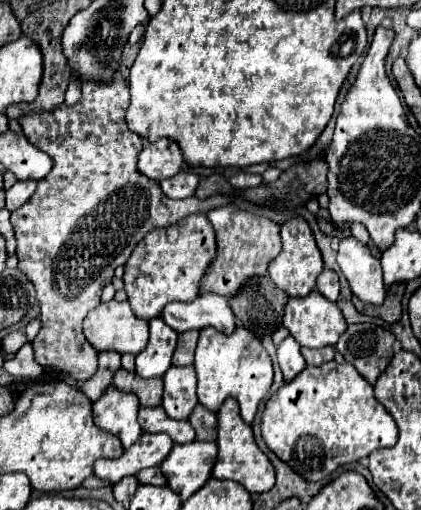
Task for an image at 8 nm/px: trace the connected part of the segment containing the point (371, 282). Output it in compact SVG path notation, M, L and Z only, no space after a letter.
M353 235L339 241L337 263L347 277L351 291L365 303L381 305L385 299L383 271L379 259L375 259L367 245L359 243Z

